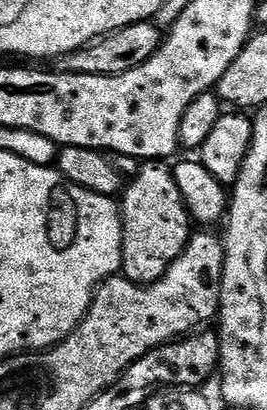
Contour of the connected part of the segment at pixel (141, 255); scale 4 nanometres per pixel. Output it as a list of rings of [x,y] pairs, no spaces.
[[[150,160],[142,164],[137,174],[129,179],[121,195],[120,209],[122,212],[121,273],[129,282],[135,282],[138,286],[150,286],[156,280],[160,280],[164,272],[168,272],[170,265],[182,255],[192,233],[190,211],[187,210],[186,202],[176,184],[173,169],[158,160]]]

